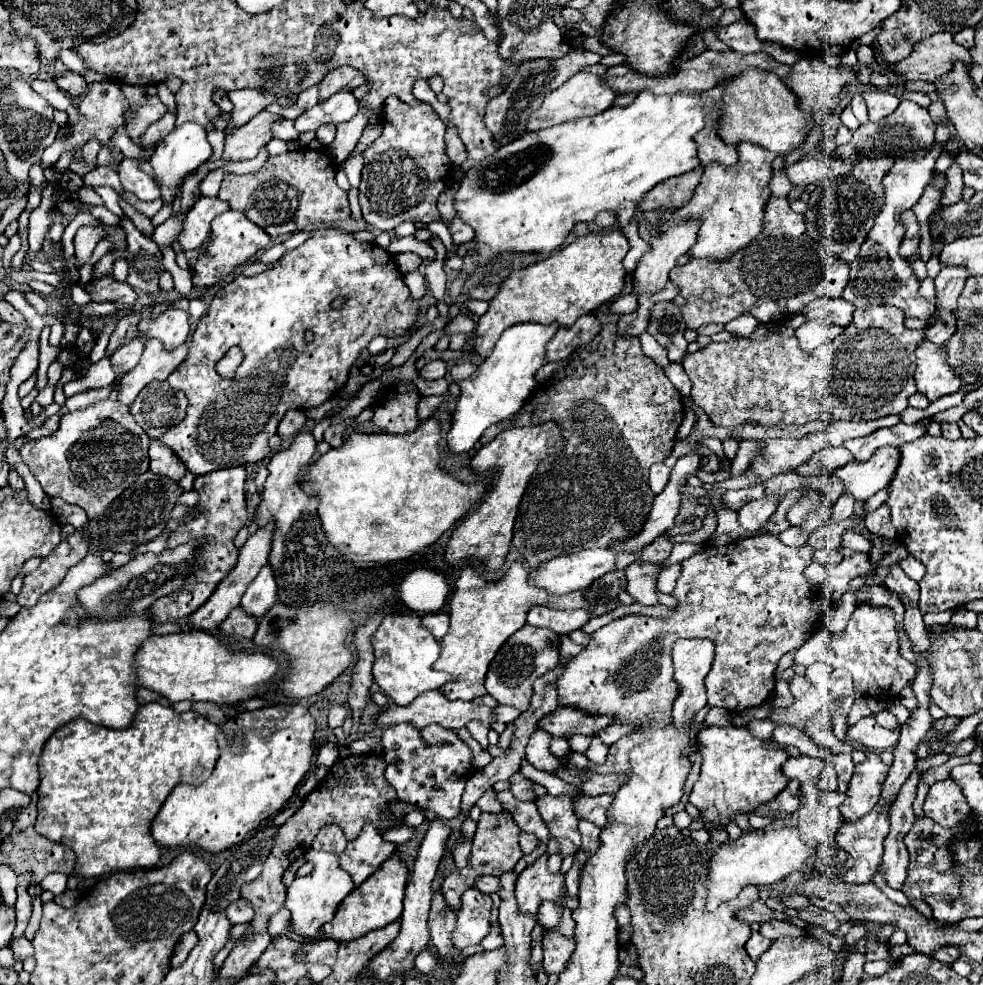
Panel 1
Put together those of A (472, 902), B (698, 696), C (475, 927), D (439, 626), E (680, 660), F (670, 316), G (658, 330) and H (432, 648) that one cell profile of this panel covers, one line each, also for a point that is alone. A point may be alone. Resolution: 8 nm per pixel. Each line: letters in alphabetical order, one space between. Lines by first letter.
A C
B E
D
F G
H

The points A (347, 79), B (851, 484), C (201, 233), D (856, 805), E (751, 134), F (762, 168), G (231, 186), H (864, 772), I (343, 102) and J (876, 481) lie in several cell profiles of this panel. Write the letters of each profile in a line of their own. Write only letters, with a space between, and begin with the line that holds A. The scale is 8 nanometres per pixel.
A
B J
C
D H
E
F
G
I

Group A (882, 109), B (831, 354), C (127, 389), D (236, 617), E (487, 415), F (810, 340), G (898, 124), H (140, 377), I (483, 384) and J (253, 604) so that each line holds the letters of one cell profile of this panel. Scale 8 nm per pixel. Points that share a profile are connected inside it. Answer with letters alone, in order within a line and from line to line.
A
B
C H
D
E I
F
G
J

